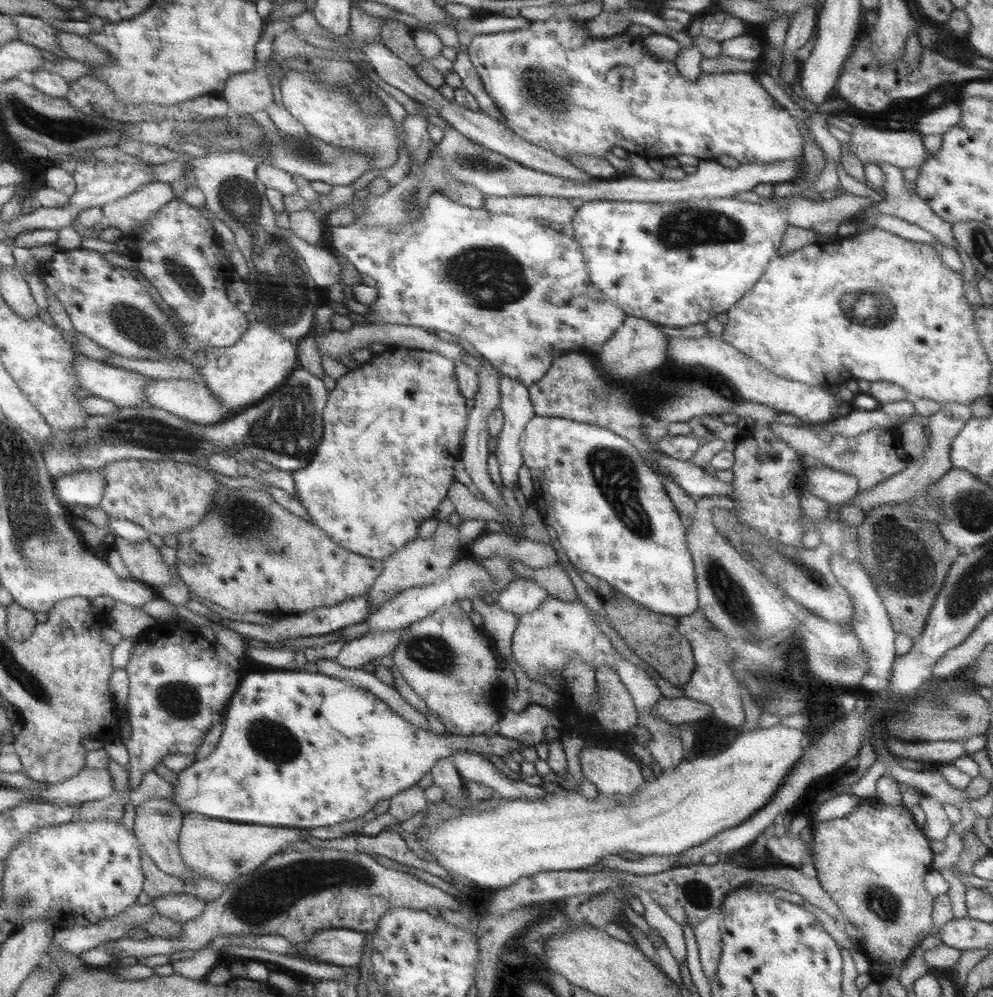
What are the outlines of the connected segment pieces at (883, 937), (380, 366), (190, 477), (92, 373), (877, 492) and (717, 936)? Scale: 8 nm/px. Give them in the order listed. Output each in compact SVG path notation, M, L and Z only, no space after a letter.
M862 798L862 802L858 806L855 806L852 812L849 812L842 818L833 818L824 822L813 822L812 837L813 862L818 873L817 880L820 882L820 885L826 890L831 900L834 900L836 906L840 908L840 912L848 918L849 922L858 928L858 930L862 930L864 938L859 943L861 950L868 955L872 969L876 968L876 970L882 971L883 977L894 977L898 979L905 960L913 953L913 950L916 950L920 946L922 940L935 929L932 917L935 898L924 889L924 876L932 870L935 847L932 846L928 837L922 833L922 828L918 828L916 825L910 809L902 805L886 804L885 802L879 801L878 798Z
M388 346L385 351L372 355L372 358L356 369L349 370L337 379L337 384L329 393L328 402L323 412L323 436L318 446L316 456L310 464L293 472L295 487L298 489L296 498L310 515L314 526L318 526L330 540L337 542L342 548L376 560L384 560L392 553L398 552L404 545L418 537L418 526L424 519L431 518L440 501L446 498L448 489L455 481L454 463L461 459L463 439L468 425L467 400L460 393L455 362L437 352L422 351L421 349L404 346Z
M120 460L102 467L106 488L100 507L108 516L130 520L142 526L149 534L160 537L173 535L198 525L206 519L213 507L213 498L219 490L219 482L191 463L172 460Z
M76 353L73 367L80 388L88 389L94 396L110 400L120 408L146 405L142 388L153 378L88 358L81 353Z
M944 403L935 414L932 414L930 424L931 443L928 451L922 455L922 459L918 461L908 462L906 469L898 472L894 476L883 480L881 483L874 485L872 488L860 490L853 500L853 505L860 507L860 510L868 513L877 506L894 502L896 504L908 503L915 499L920 492L924 492L934 481L942 478L950 468L953 468L950 461L950 446L955 437L958 436L960 430L966 426L972 418L970 405L962 405L958 403Z
M722 908L713 915L699 922L693 930L698 941L699 957L705 976L708 980L715 978L722 952Z

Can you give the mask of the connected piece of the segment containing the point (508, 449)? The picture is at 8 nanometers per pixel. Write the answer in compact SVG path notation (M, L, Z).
M502 375L499 380L499 390L502 398L500 410L502 410L504 414L504 425L497 438L498 446L496 447L495 456L498 458L498 464L500 464L502 484L506 485L514 493L515 487L519 486L518 471L523 465L521 440L523 433L526 432L526 424L528 424L536 414L534 406L530 401L529 388L524 386L519 380L513 379L508 375Z

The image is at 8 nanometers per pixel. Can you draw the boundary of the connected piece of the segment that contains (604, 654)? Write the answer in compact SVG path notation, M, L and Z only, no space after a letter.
M549 596L532 612L519 615L518 626L513 634L511 652L516 664L532 681L538 681L544 673L560 673L564 677L564 669L571 656L577 654L596 670L601 664L613 669L617 658L621 658L612 639L600 629L596 623L592 609L581 599L566 602Z

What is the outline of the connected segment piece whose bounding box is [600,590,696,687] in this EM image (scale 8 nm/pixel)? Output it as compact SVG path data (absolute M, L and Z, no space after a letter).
M618 590L616 594L615 599L600 598L608 622L625 638L632 652L650 664L662 678L676 686L680 687L690 681L692 672L696 670L696 663L690 643L677 631L677 617L651 611Z

